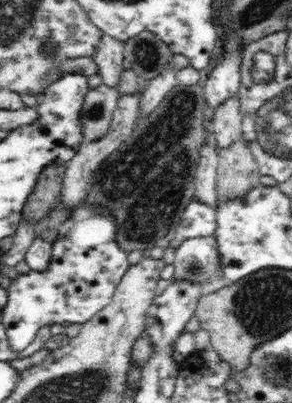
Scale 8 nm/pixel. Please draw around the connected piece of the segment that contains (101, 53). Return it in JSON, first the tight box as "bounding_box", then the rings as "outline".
{"bounding_box":[92,34,125,89],"outline":[[[103,34],[92,58],[98,66],[102,83],[116,89],[119,86],[121,73],[124,71],[122,64],[125,60],[124,42]]]}

